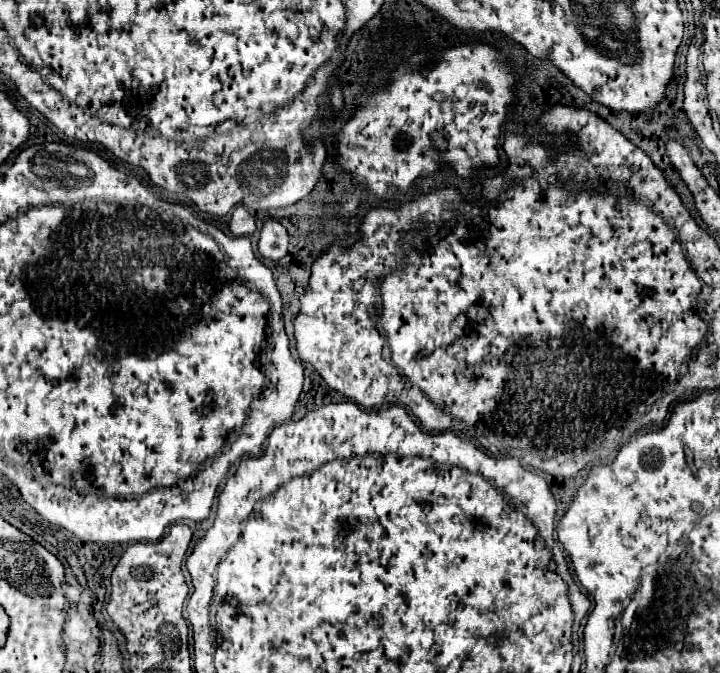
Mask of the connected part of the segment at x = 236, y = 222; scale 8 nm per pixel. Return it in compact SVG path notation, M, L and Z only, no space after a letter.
M236 206L230 218L230 232L234 236L250 236L256 230L256 222L254 218L248 214L248 210L244 206Z

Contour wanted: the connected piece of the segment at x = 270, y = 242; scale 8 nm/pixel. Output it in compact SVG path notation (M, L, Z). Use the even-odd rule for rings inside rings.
M278 220L264 222L260 232L258 252L268 260L280 260L288 254L288 232Z

